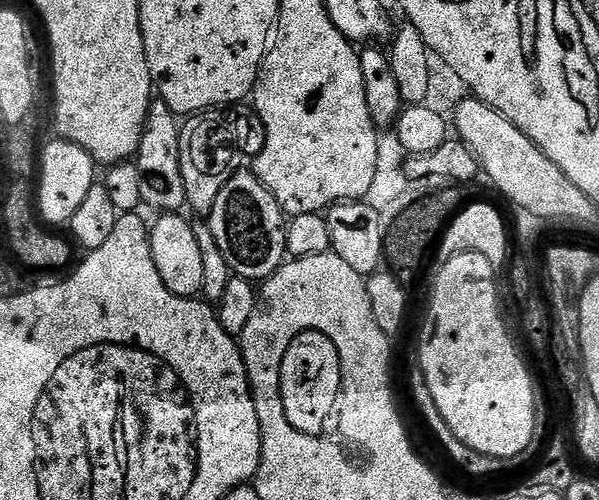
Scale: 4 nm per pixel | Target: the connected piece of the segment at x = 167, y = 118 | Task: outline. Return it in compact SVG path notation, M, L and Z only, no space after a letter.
M158 102L151 107L150 116L146 119L146 129L140 140L136 163L140 170L140 194L142 203L148 209L155 208L158 214L178 214L187 207L186 191L184 190L184 178L180 170L180 142L182 141L182 129L180 120L171 112L165 104Z

